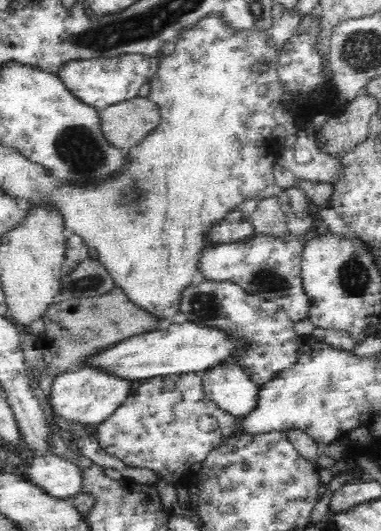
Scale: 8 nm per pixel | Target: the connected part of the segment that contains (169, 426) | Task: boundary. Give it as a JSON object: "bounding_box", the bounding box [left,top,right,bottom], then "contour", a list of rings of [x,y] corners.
{"bounding_box":[93,374,235,483],"contour":[[[203,374],[157,375],[156,377],[132,381],[130,397],[118,409],[93,427],[99,441],[99,449],[109,457],[120,459],[128,467],[150,469],[158,479],[176,483],[190,465],[201,461],[219,445],[222,445],[235,431],[234,418],[222,411],[218,404],[206,397]]]}

